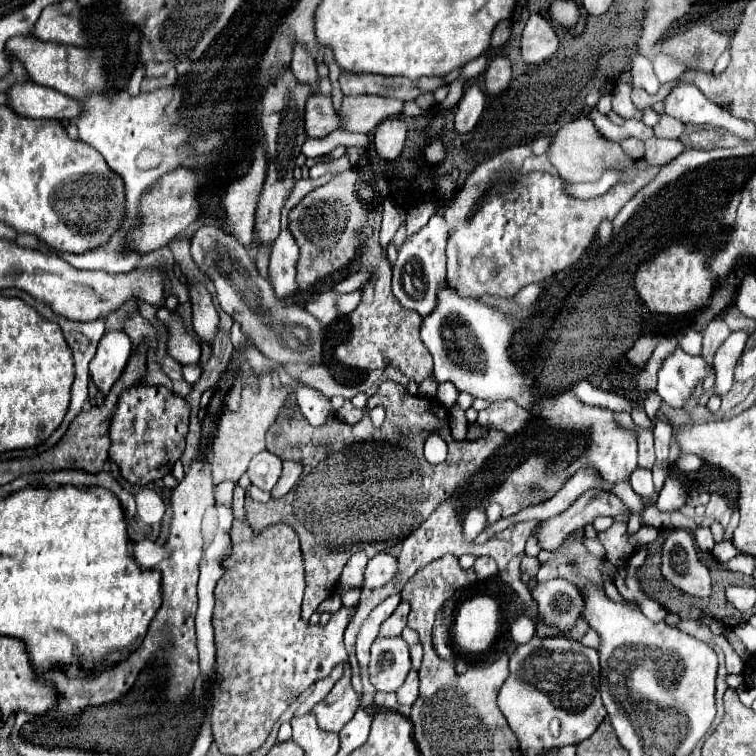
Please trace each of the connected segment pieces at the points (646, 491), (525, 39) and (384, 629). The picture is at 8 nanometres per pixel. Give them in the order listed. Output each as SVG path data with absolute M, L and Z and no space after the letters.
M637 469L631 475L631 487L637 495L641 497L651 497L653 495L653 481L651 481L651 471L649 469Z
M527 21L521 35L521 55L529 65L539 65L557 51L557 35L545 21Z
M399 603L399 607L395 609L395 613L381 625L379 637L401 635L401 631L407 627L407 615L409 615L409 605L407 603Z

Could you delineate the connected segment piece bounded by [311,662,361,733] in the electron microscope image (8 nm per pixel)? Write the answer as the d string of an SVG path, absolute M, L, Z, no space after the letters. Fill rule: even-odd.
M345 663L344 668L343 677L335 683L331 693L311 709L311 715L315 715L319 729L329 733L339 733L341 727L351 721L361 703L353 691L350 664Z

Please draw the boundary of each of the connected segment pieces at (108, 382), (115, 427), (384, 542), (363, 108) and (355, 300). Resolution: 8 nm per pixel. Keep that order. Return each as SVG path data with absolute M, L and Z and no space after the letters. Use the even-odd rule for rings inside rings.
M109 331L101 337L97 353L89 365L91 377L101 393L109 393L119 379L127 359L131 355L131 339L123 331Z
M139 383L121 393L111 419L109 459L117 463L121 475L131 485L147 485L171 473L185 449L189 427L189 403L167 387L149 387Z
M385 381L379 385L377 393L369 397L367 411L359 423L349 425L349 423L339 421L339 417L333 415L325 421L325 425L311 427L299 409L295 393L287 395L279 417L267 431L267 449L277 453L279 457L283 457L283 461L289 459L289 461L297 461L303 465L303 473L297 481L297 491L291 489L285 497L271 499L267 503L245 501L245 509L247 509L247 521L257 535L261 531L265 531L267 525L281 523L281 521L289 523L297 531L297 535L301 539L301 551L303 551L305 573L307 573L307 579L305 579L307 589L305 589L305 599L303 599L303 609L301 609L301 617L305 621L309 621L309 617L317 611L319 603L335 591L339 573L355 551L365 551L369 559L381 551L389 551L395 543L403 541L411 531L415 531L435 511L435 507L443 499L453 495L453 491L459 489L463 485L463 481L477 467L481 467L483 461L487 459L487 449L479 449L479 445L477 445L479 441L455 443L447 435L449 421L445 415L439 415L439 411L443 411L443 409L431 409L431 399L409 395L407 387L403 387L395 381ZM377 405L385 407L385 411L387 411L385 423L379 429L373 427L373 423L369 419L369 409L373 409ZM289 409L293 411L291 415L287 415ZM421 429L441 433L447 439L449 455L443 463L431 465L423 457L423 443L417 445L417 441L415 441L415 433Z
M379 95L343 97L337 111L339 129L351 133L373 133L375 127L393 115L399 115L403 101Z
M353 291L353 293L341 295L341 299L339 299L339 311L341 313L351 313L353 309L357 309L359 303L361 303L361 291Z

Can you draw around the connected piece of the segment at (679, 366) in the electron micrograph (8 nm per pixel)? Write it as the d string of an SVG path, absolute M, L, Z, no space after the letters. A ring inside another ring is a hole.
M681 347L671 353L659 375L657 375L657 393L669 407L685 407L693 397L699 383L715 373L715 367L709 367L703 357L687 355Z

